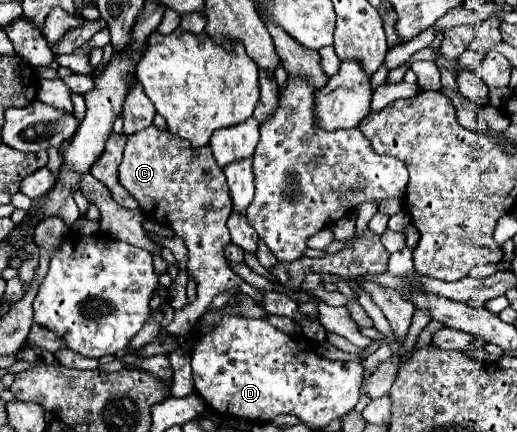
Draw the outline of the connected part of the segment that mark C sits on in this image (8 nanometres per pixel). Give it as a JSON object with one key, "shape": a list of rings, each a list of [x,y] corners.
{"shape":[[[150,126],[138,134],[128,136],[124,160],[118,168],[118,180],[138,200],[138,206],[148,220],[168,226],[174,236],[184,240],[188,248],[186,274],[194,278],[198,298],[190,306],[184,306],[176,312],[174,322],[168,326],[168,334],[188,336],[194,322],[222,292],[230,294],[232,290],[240,290],[248,294],[257,305],[260,304],[260,291],[234,274],[224,258],[224,248],[230,244],[226,220],[232,214],[232,200],[224,172],[216,166],[208,146],[192,148],[186,140]]]}

